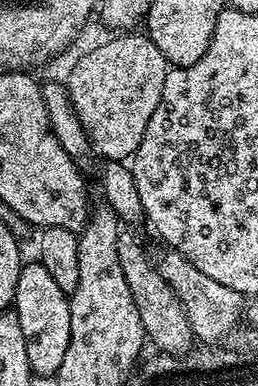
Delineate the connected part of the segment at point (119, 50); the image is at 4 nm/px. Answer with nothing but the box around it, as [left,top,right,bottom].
[65,31,169,163]

